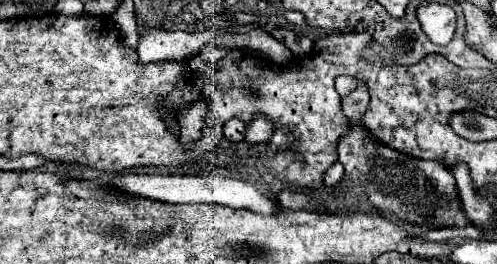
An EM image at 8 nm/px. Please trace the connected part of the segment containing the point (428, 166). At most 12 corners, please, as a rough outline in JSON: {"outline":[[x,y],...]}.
{"outline":[[362,79],[342,97],[344,187],[362,185],[408,227],[466,227],[438,161],[392,149],[362,117]]}

